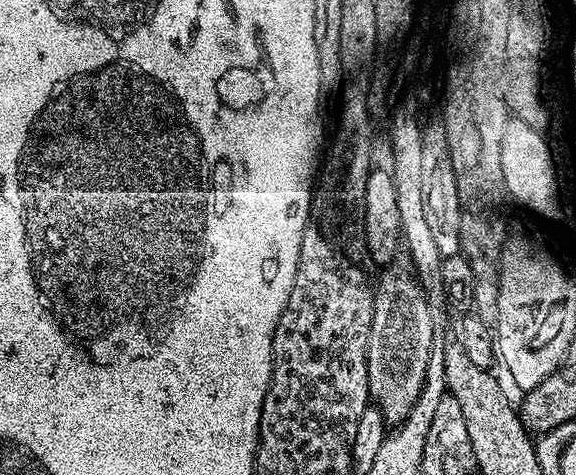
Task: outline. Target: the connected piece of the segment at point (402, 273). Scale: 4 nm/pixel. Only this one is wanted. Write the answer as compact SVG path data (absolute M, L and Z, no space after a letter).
M395 260L381 271L374 288L374 307L372 308L372 328L368 332L366 349L366 383L370 389L369 401L382 413L383 423L400 424L418 403L422 385L426 379L426 369L430 353L436 349L434 342L434 318L430 302L418 282L418 275L402 260Z

